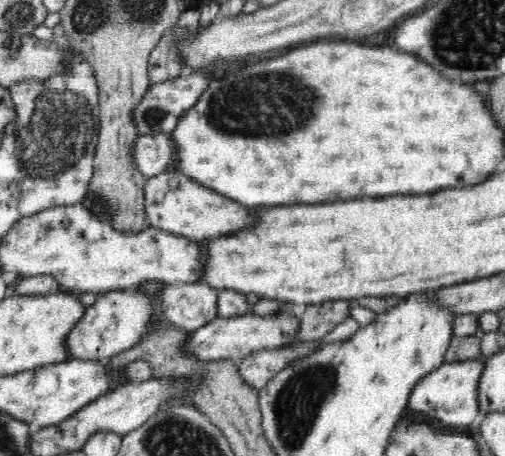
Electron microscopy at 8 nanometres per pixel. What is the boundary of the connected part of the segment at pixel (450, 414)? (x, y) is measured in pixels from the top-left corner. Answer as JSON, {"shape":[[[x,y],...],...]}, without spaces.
{"shape":[[[481,355],[476,360],[464,360],[461,362],[443,363],[434,371],[427,372],[422,379],[415,383],[414,389],[407,400],[408,411],[414,415],[426,415],[430,419],[436,419],[442,427],[462,427],[470,425],[479,411],[478,395],[476,387],[479,374],[483,370],[483,362],[486,356]]]}

